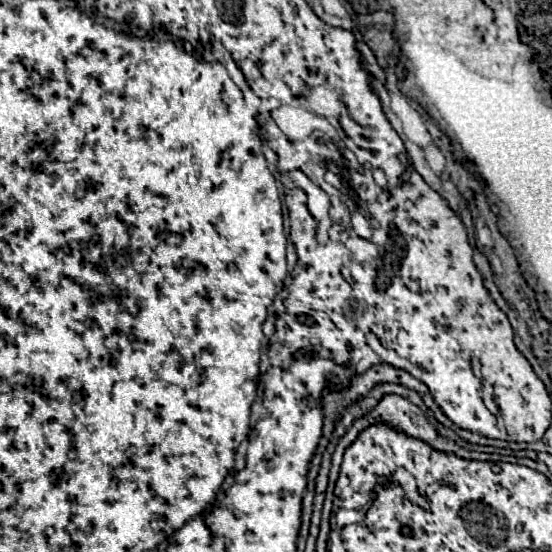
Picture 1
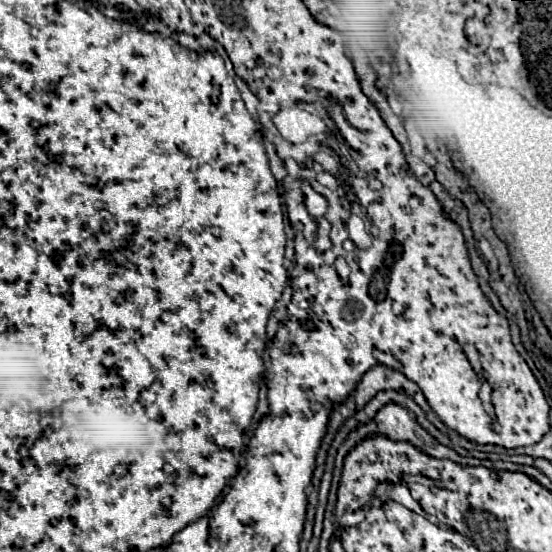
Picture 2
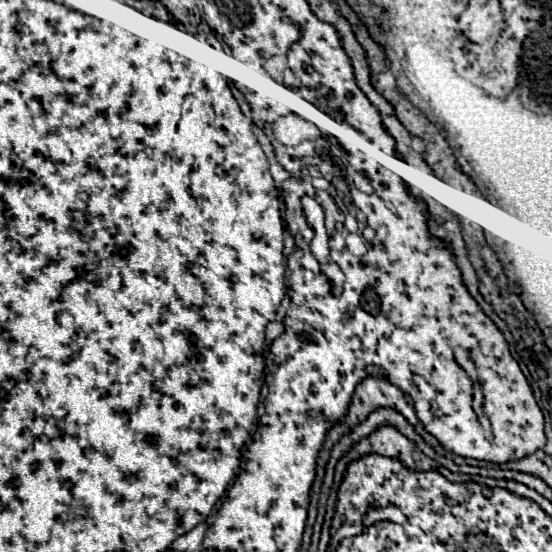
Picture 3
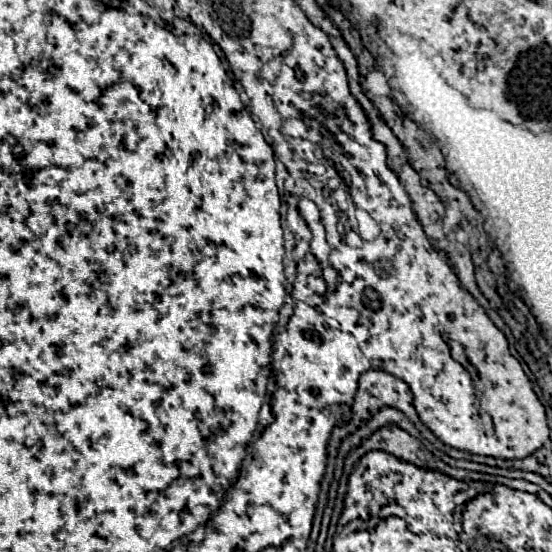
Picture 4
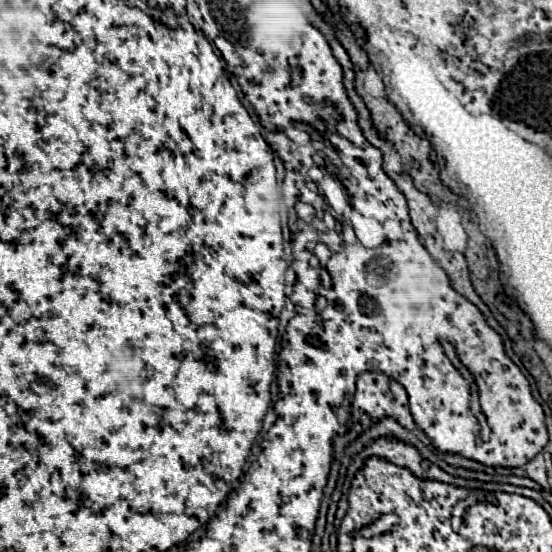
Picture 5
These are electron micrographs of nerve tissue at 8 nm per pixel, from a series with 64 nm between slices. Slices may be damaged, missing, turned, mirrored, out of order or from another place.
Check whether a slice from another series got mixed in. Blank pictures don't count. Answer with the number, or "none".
none

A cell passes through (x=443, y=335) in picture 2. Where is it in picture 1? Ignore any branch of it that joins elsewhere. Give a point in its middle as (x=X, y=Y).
(x=430, y=304)

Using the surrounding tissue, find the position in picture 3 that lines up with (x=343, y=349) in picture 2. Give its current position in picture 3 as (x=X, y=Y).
(x=338, y=358)

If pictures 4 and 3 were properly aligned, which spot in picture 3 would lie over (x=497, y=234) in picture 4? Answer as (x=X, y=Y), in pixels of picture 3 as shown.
(x=492, y=242)

